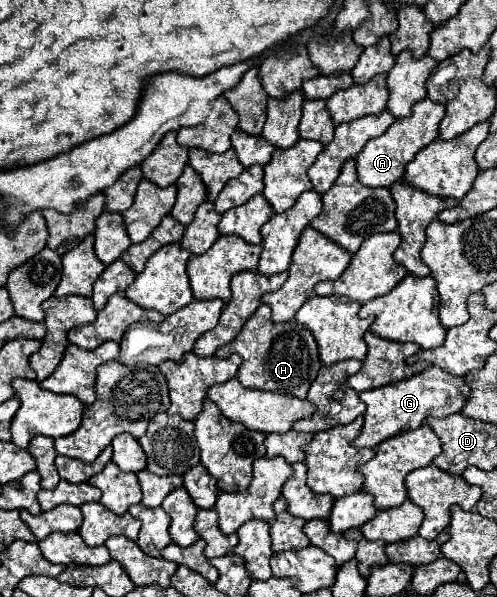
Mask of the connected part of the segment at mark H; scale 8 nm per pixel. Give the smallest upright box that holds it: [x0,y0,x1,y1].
[215,304,321,398]

